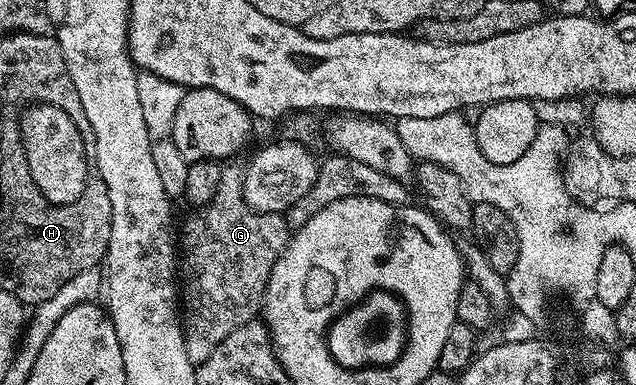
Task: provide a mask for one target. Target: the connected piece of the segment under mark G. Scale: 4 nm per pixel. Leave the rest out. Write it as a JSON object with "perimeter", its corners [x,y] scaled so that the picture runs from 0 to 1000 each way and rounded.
{"perimeter":[[[352,434],[341,504],[327,530],[318,532],[294,574],[285,582],[285,839],[291,878],[291,919],[311,951],[341,909],[341,899],[373,847],[403,829],[414,795],[414,766],[423,712],[436,670],[451,644],[454,595],[451,574],[436,551],[401,551],[382,512],[379,447],[373,434]]]}

